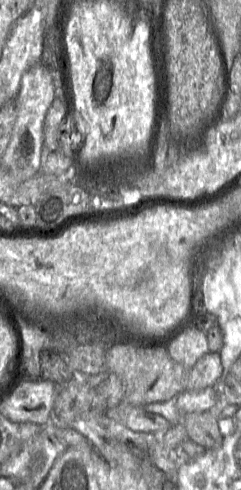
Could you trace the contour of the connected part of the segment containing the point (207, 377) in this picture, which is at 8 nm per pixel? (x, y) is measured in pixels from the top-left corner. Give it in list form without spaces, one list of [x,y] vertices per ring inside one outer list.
[[[209,351],[189,370],[185,389],[201,390],[216,386],[223,376],[224,368],[220,353]]]

